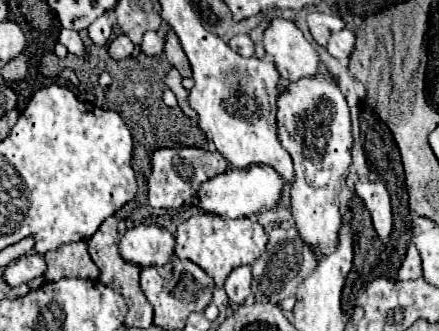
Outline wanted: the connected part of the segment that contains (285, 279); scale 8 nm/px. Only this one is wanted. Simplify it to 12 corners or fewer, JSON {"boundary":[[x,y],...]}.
{"boundary":[[288,207],[260,213],[266,253],[247,305],[280,303],[316,269]]}

